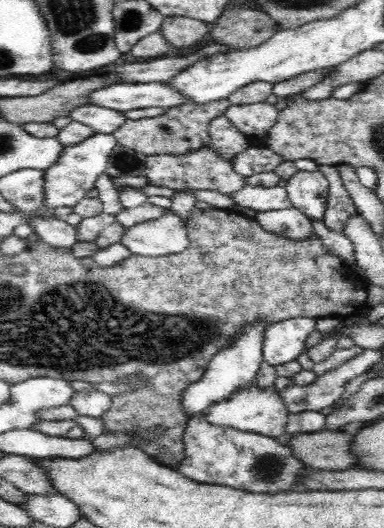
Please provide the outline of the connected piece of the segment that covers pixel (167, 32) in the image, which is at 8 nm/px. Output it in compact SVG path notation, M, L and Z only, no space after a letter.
M173 16L163 20L161 31L172 47L193 47L205 39L209 24L190 17Z

